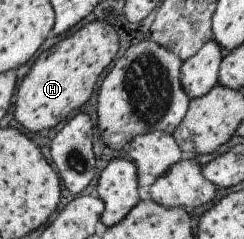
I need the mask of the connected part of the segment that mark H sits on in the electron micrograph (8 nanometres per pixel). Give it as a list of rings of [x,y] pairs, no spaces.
[[[92,21],[50,49],[42,51],[16,91],[16,121],[28,131],[36,133],[52,129],[68,119],[72,111],[82,107],[92,97],[98,77],[114,61],[118,49],[118,33],[114,27],[108,23]]]

